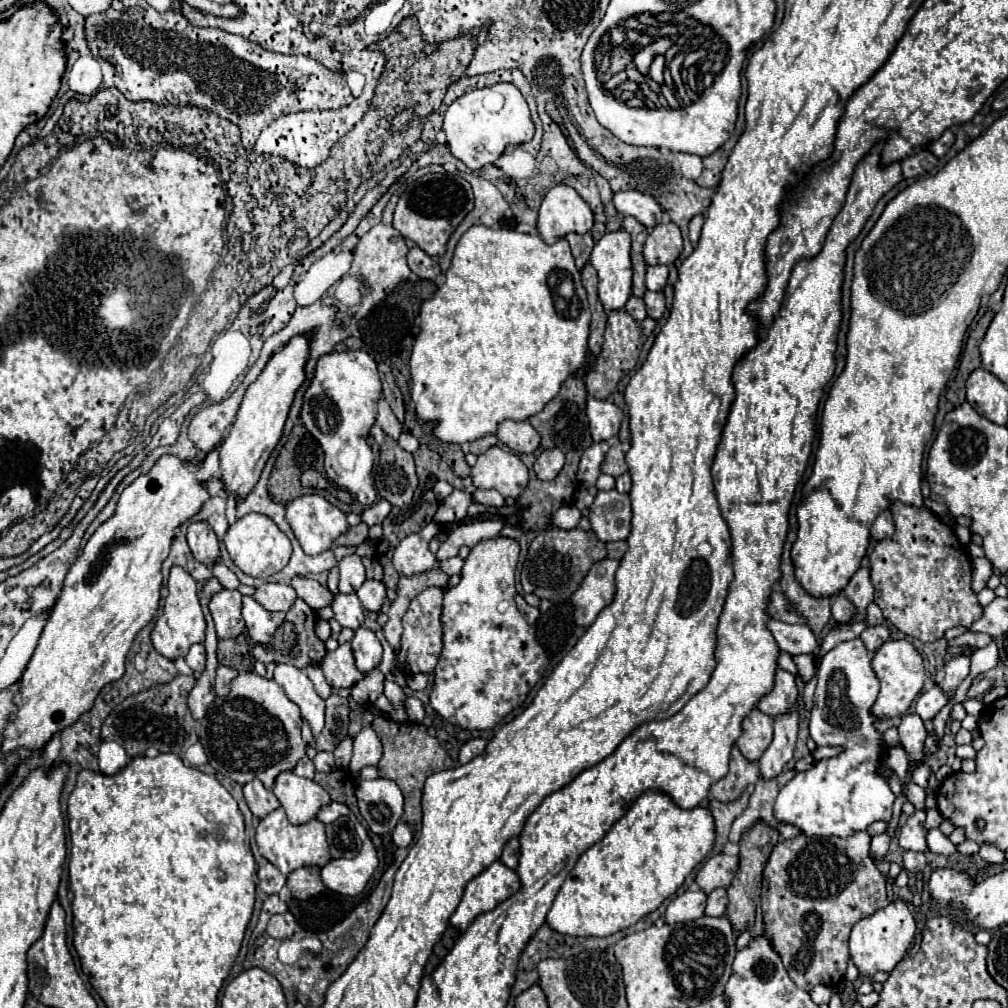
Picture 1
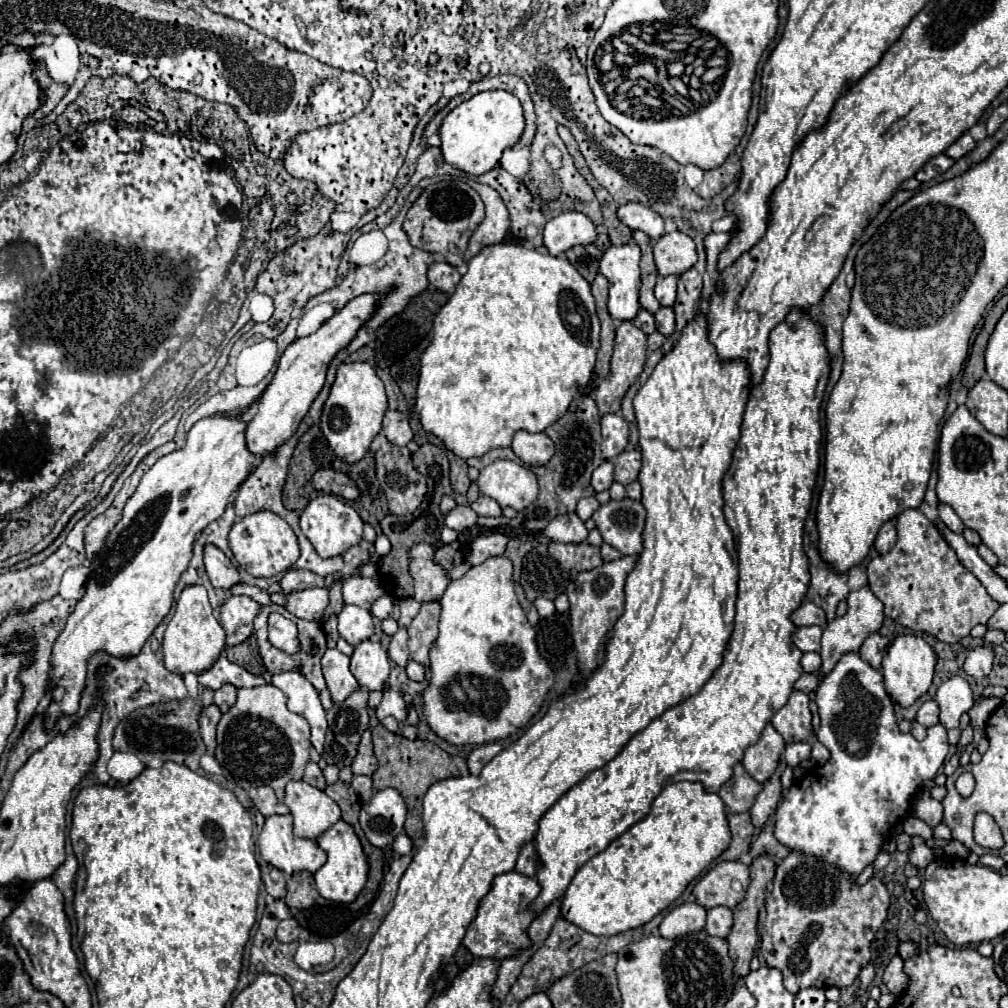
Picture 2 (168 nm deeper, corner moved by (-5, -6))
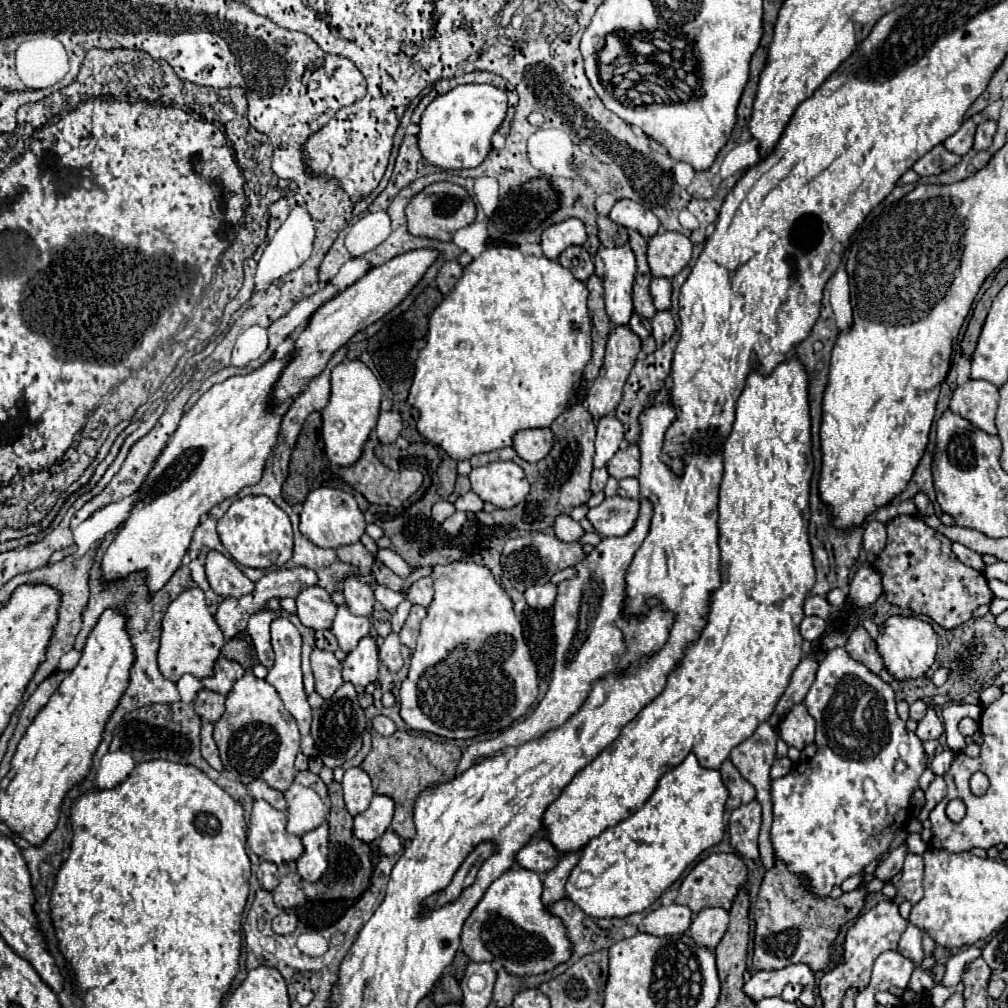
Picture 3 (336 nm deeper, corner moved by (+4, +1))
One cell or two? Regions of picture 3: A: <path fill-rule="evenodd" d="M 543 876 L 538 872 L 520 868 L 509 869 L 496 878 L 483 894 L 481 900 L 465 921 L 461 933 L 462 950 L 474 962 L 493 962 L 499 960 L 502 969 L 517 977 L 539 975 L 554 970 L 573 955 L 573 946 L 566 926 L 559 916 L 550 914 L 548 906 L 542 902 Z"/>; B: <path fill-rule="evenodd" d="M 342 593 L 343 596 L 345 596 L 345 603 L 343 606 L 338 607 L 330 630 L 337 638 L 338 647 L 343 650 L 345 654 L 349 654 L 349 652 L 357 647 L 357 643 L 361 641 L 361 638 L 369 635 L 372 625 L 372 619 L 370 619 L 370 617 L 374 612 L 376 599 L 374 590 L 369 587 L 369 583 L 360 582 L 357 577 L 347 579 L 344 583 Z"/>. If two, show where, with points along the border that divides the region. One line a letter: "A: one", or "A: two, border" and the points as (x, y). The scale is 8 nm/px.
A: one
B: two, border (344, 604), (355, 615), (365, 615), (369, 618)

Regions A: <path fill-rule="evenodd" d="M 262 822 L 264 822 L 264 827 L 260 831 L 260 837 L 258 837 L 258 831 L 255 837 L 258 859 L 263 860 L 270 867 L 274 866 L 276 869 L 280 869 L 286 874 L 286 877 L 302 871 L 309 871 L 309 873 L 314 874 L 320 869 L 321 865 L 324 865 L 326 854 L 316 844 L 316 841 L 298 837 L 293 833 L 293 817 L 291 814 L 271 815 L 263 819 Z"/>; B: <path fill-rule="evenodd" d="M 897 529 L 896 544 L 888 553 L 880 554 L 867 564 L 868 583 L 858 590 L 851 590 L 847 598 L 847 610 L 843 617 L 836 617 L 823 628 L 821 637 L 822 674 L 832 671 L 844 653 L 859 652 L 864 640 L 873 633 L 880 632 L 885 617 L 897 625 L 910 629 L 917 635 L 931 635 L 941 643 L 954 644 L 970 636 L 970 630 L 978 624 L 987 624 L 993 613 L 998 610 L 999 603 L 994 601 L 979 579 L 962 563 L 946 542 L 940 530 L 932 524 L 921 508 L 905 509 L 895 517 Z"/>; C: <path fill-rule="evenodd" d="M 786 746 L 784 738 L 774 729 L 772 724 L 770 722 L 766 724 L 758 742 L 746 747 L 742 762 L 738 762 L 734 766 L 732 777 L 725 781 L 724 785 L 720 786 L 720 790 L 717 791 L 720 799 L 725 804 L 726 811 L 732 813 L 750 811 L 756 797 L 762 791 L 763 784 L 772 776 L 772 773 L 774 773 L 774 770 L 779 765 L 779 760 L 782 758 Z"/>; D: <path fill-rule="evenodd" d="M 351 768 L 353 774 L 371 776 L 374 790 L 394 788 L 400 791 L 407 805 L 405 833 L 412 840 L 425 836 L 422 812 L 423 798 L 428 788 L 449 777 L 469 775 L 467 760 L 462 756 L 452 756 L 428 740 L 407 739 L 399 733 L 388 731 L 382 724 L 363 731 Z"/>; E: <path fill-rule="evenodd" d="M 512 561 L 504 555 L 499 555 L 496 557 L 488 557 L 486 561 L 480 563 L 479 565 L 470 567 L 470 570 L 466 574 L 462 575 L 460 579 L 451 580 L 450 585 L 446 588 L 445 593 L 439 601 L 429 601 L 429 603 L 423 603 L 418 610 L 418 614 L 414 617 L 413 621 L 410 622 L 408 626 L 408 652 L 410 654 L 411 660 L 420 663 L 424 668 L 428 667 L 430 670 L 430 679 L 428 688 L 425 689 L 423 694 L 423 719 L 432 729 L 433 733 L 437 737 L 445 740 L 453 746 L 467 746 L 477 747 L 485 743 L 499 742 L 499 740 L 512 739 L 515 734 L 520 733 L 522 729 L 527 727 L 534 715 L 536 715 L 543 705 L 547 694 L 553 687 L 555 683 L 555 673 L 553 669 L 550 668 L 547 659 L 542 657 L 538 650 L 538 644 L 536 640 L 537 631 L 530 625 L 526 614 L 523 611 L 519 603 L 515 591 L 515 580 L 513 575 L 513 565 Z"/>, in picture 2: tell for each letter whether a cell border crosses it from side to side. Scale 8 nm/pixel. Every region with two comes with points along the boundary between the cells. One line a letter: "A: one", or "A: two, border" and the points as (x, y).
A: one
B: two, border (867, 584), (871, 592), (880, 601), (885, 616)
C: two, border (742, 762), (743, 768), (762, 784)
D: two, border (371, 729), (372, 752), (377, 761), (377, 768), (371, 776)
E: two, border (439, 601), (438, 632), (435, 641), (429, 649), (429, 667)

